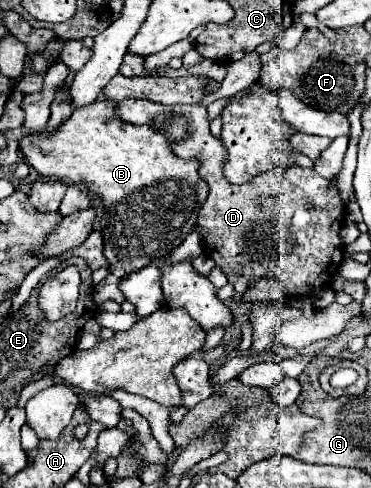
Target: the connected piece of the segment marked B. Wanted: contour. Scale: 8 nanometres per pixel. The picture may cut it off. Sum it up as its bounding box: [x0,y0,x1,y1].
[18,99,208,305]

